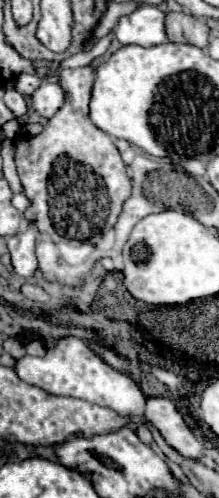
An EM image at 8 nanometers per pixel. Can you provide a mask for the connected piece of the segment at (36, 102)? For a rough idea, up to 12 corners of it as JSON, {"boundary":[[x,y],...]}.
{"boundary":[[42,83],[30,95],[30,107],[50,119],[64,103],[58,83]]}

